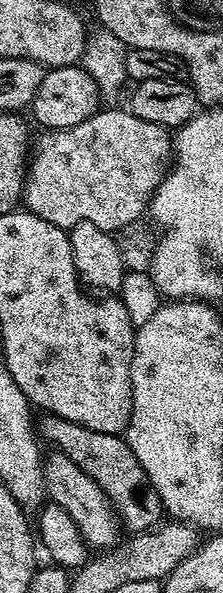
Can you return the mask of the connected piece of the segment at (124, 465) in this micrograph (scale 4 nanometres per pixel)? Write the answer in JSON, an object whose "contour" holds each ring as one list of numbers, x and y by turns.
{"contour":[[51,415,41,416,38,421,38,433,50,446,65,453,105,492,119,523,125,530,133,534,142,533,146,529,155,529,165,516,164,504,160,502,158,491,150,483,146,471,142,471,142,463,130,451,127,440,123,436,102,431,90,431,73,421]]}

